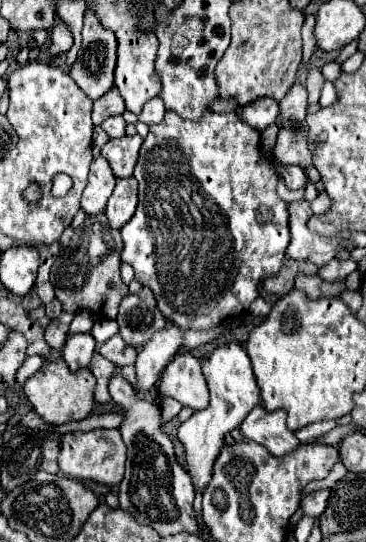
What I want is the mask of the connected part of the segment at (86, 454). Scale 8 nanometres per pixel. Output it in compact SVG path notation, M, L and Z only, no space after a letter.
M97 428L93 432L73 432L61 436L61 452L59 452L59 468L63 474L75 480L93 480L97 484L105 484L117 488L125 474L127 448L119 436L119 430Z

